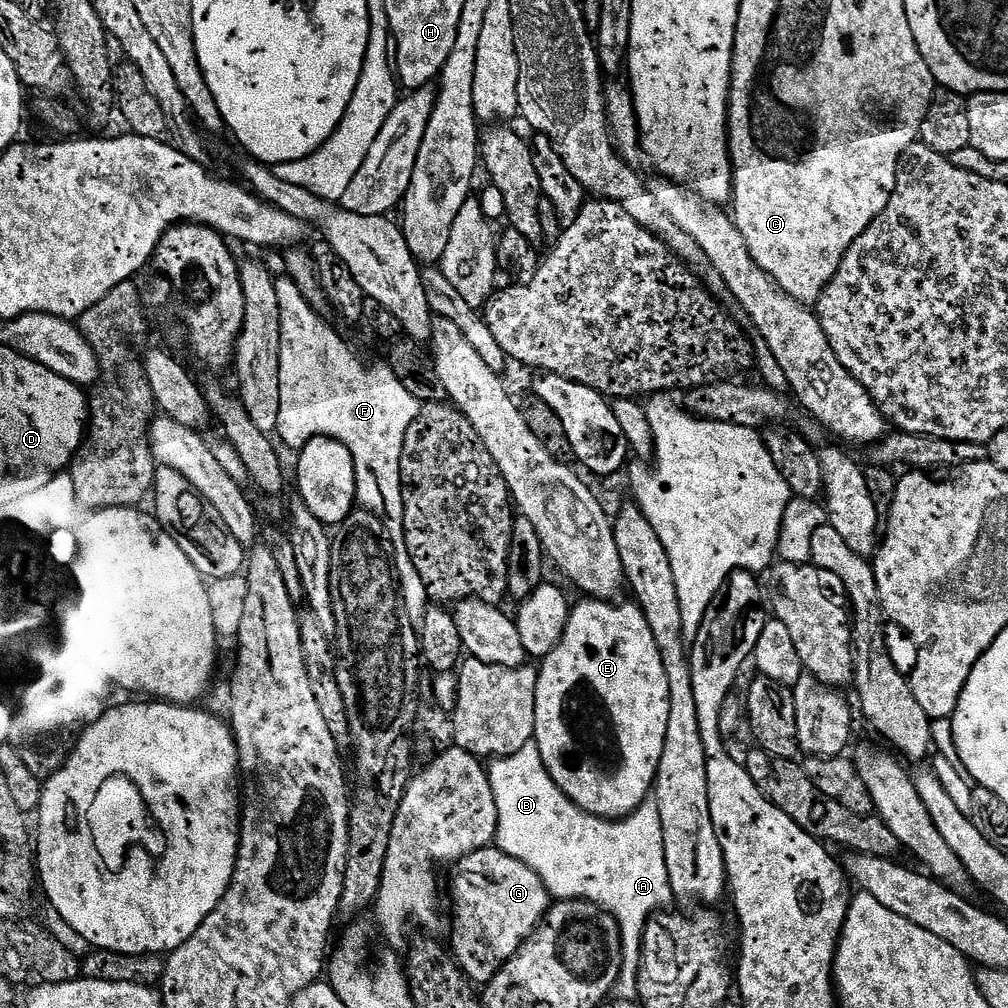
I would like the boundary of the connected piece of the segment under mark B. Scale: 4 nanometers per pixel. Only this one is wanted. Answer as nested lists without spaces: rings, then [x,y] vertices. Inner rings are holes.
[[[529,748],[518,755],[493,759],[488,769],[500,812],[500,826],[495,839],[496,846],[510,854],[511,857],[518,857],[519,860],[527,862],[536,872],[544,876],[551,867],[552,843],[550,842],[552,836],[556,836],[556,792],[559,792],[562,787],[553,778],[545,755],[543,757],[535,750]]]

